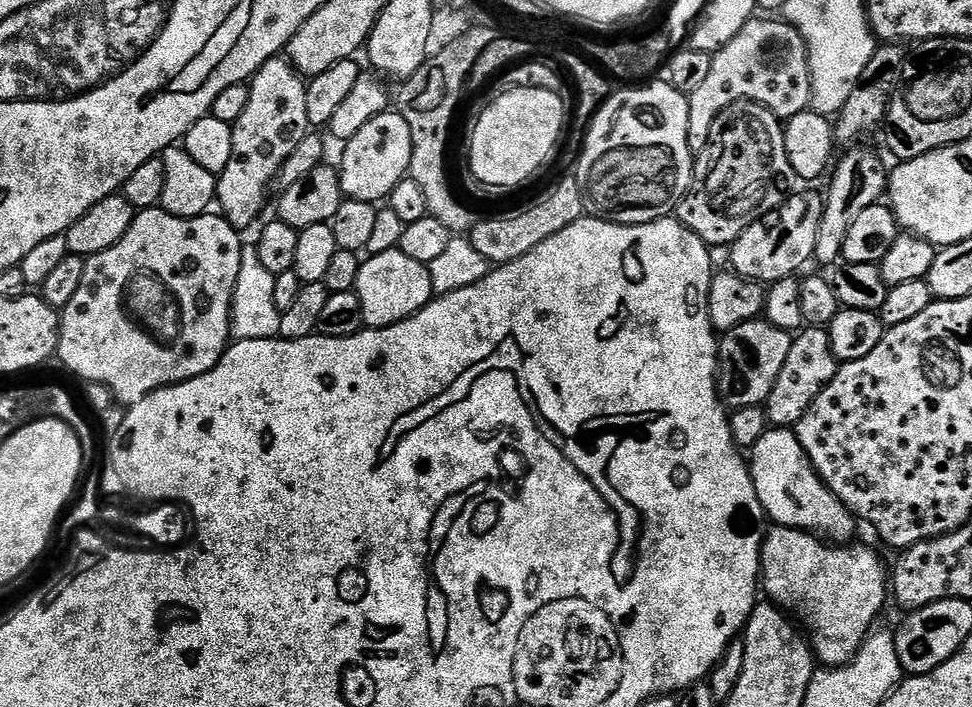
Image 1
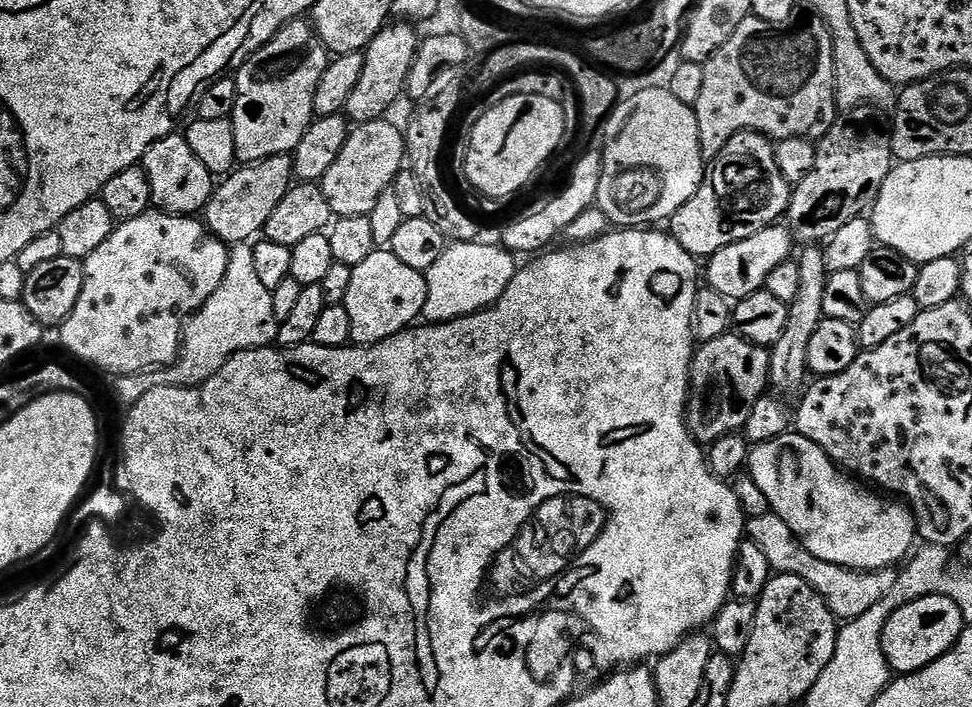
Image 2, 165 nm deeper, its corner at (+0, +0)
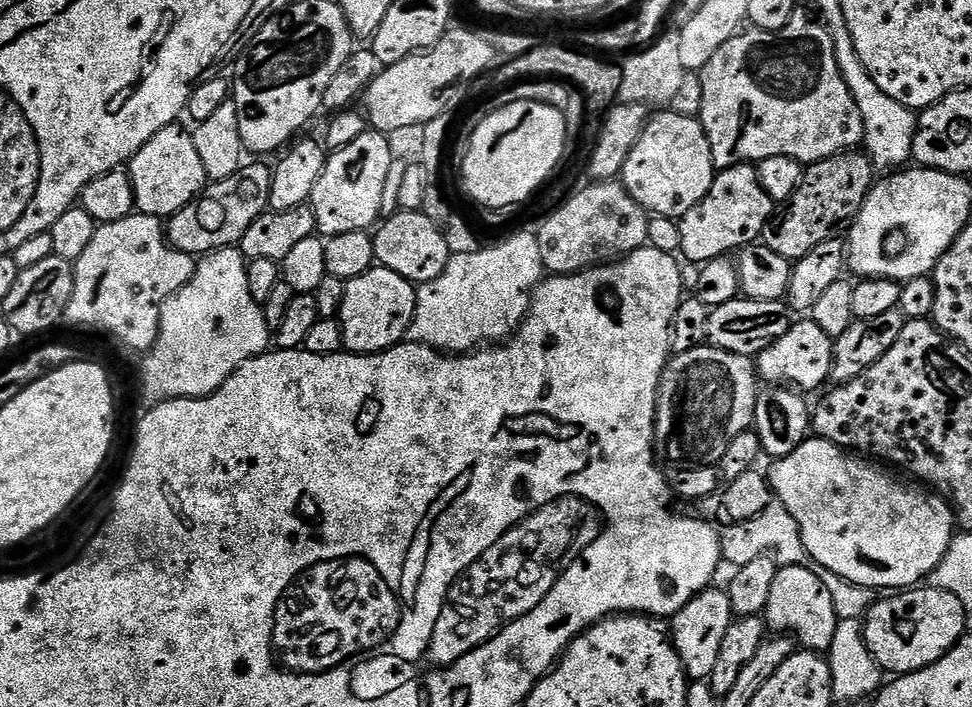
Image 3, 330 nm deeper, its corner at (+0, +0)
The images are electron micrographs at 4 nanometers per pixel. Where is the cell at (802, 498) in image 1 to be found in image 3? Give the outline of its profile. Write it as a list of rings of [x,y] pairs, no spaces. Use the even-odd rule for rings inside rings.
[[[819,438],[804,440],[802,446],[798,446],[798,450],[794,450],[794,454],[786,454],[771,466],[773,467],[772,474],[770,473],[771,491],[774,493],[775,499],[789,511],[794,521],[797,522],[800,527],[802,542],[805,544],[805,550],[808,551],[809,557],[817,565],[825,567],[826,570],[832,571],[836,575],[840,575],[844,580],[848,580],[852,584],[857,584],[863,590],[881,590],[880,588],[888,588],[884,590],[911,590],[921,582],[927,581],[924,579],[927,576],[929,579],[942,562],[942,558],[946,554],[954,535],[954,517],[948,503],[931,491],[920,486],[911,488],[910,485],[895,480],[890,473],[883,472],[880,469],[883,467],[879,463],[869,462],[856,454],[849,454],[845,449],[839,448],[837,444],[831,444]]]

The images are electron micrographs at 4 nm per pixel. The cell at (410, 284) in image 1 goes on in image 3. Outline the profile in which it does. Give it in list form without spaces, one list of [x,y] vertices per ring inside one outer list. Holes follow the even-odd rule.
[[[373,266],[366,274],[347,281],[338,317],[344,331],[344,347],[357,354],[385,352],[408,336],[416,309],[417,285],[394,270]]]

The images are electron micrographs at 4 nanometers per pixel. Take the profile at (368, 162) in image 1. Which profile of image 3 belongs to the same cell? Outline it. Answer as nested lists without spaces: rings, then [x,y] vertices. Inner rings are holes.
[[[369,130],[362,134],[362,138],[354,138],[350,146],[335,149],[325,159],[310,201],[316,230],[321,237],[363,232],[381,219],[382,190],[386,187],[386,173],[394,159],[392,144],[388,140],[391,139],[385,133]]]

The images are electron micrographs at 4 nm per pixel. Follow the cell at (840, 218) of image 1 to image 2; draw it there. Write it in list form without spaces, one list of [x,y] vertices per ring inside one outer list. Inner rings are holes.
[[[808,246],[803,251],[804,253],[798,256],[798,294],[794,302],[788,305],[786,330],[782,330],[782,338],[778,338],[778,342],[770,348],[768,383],[773,393],[784,398],[792,395],[795,397],[805,387],[810,376],[808,370],[810,338],[814,338],[814,330],[818,330],[818,326],[826,319],[822,310],[822,297],[826,295],[829,271],[823,247]]]

